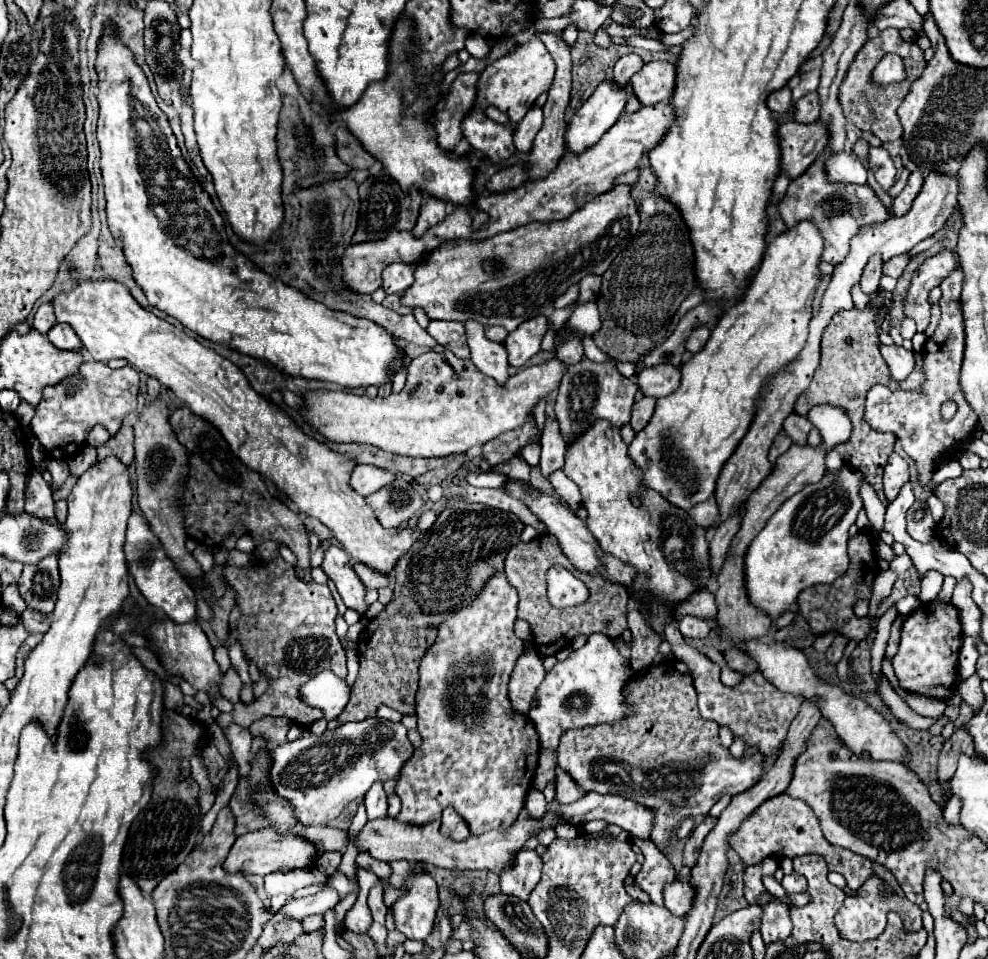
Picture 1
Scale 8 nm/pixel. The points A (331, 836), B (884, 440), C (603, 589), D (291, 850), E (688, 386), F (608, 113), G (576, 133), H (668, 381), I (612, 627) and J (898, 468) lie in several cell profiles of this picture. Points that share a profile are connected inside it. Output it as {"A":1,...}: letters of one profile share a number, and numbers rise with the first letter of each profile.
{"A":1,"B":2,"C":3,"D":4,"E":5,"F":6,"G":6,"H":7,"I":3,"J":8}

